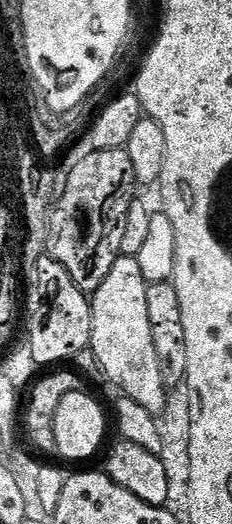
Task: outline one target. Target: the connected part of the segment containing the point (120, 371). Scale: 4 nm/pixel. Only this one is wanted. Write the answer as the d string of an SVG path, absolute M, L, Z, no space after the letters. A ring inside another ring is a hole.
M120 256L117 262L113 262L113 270L109 270L109 274L105 277L105 282L101 282L101 286L97 286L97 290L90 297L91 301L91 347L90 355L95 355L95 360L99 363L99 368L120 388L122 395L138 405L143 406L145 410L154 414L163 413L166 408L169 385L165 379L165 369L163 363L157 358L157 346L153 346L153 330L149 327L149 313L147 304L145 303L145 294L147 293L147 281L141 278L141 266L137 266L137 262L133 256Z

